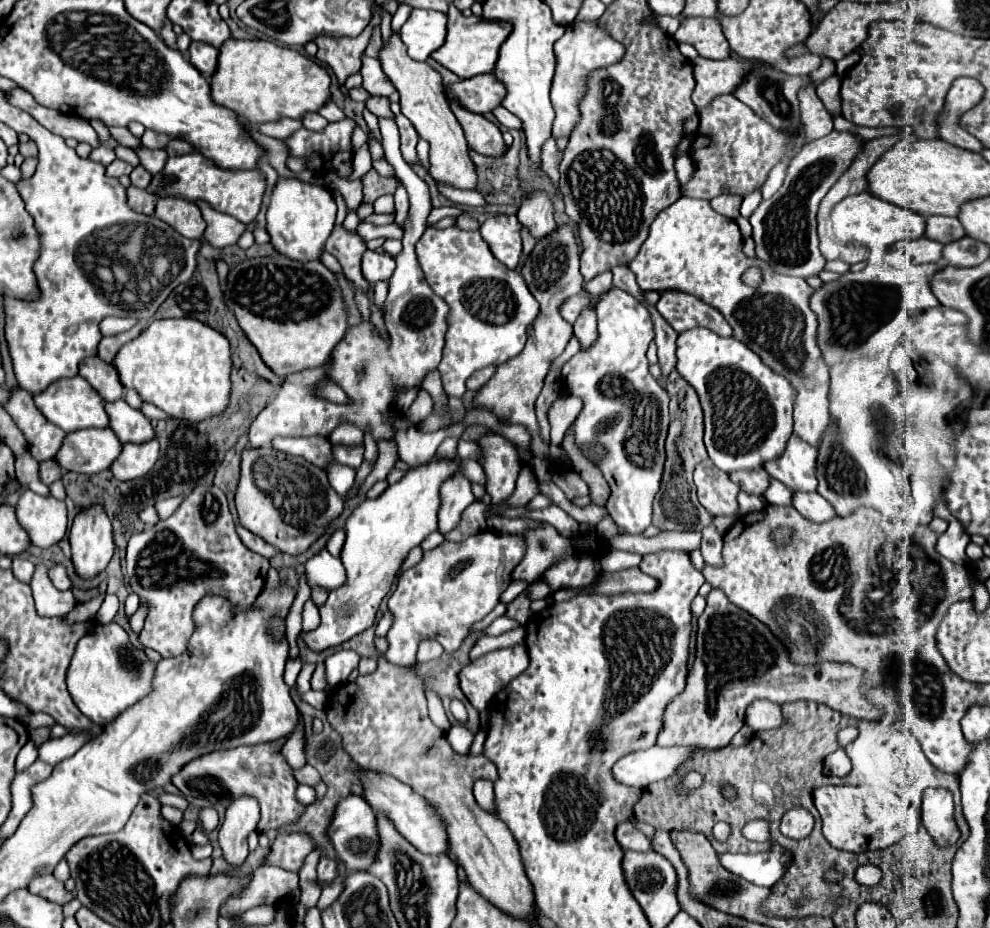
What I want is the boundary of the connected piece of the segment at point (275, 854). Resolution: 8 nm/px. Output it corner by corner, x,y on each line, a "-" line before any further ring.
289,832
279,834
271,844
269,854
265,856
263,864
279,866
289,872
299,872
307,854
315,850
315,842
305,832

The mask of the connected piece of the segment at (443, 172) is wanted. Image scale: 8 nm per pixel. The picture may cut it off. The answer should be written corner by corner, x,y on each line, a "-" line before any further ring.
391,32
389,42
383,42
383,48
379,50
379,62
383,66
383,72
399,92
401,114
411,120
419,138
429,142
429,162
431,162
429,174
435,180
453,184
463,190
473,190
477,184
475,166
469,160
469,150
467,150
467,140
463,136
463,130
449,108
441,74
433,70
427,62
417,62
409,58
405,52
405,44
401,44
397,32

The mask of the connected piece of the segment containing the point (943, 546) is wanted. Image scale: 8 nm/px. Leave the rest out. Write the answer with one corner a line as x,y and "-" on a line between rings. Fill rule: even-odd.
939,504
935,508
935,516
947,516
949,520
949,528
945,534
939,536
937,540
937,552
941,552
941,556
949,558
951,562
957,564
967,564
967,556
965,556
965,548
971,542
969,534
963,530
963,526
949,514
949,510
945,508
945,504

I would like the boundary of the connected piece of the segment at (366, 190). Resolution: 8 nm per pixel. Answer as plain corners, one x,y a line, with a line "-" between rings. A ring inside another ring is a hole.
369,170
363,176
363,202
375,202
383,194
393,194
397,188
397,182
393,178
383,178
375,170

